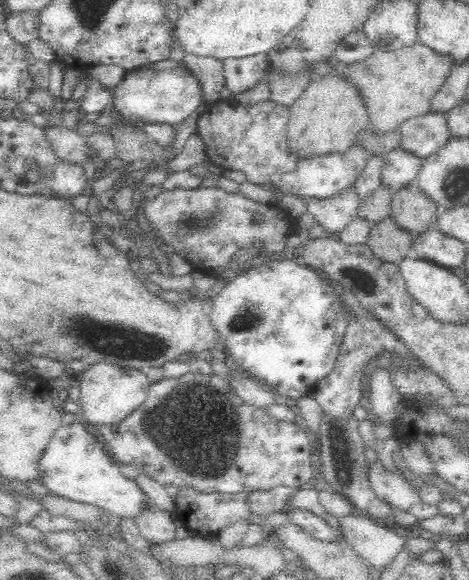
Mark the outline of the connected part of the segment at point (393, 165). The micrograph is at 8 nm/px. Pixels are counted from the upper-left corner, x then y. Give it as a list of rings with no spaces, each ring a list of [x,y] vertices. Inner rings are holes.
[[[401,147],[391,149],[383,156],[382,183],[386,183],[397,190],[399,187],[403,187],[405,183],[417,180],[424,158]]]

